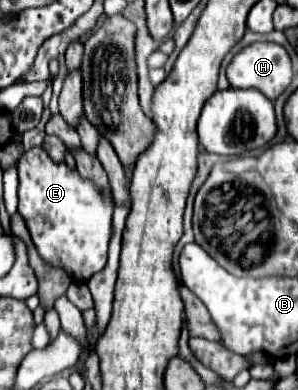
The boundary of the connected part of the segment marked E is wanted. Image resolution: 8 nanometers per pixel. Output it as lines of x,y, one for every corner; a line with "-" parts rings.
44,148
26,150
18,162
18,214
24,218
38,254
52,266
64,268
76,280
88,280
104,270
112,236
114,200
66,164
56,164

